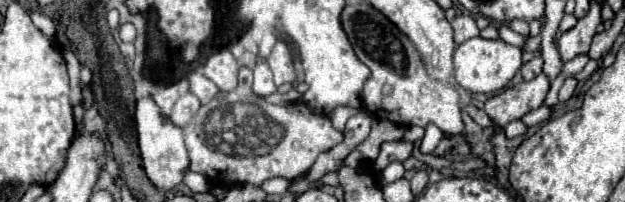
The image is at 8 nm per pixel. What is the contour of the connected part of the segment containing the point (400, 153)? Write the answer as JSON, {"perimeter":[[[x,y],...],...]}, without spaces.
{"perimeter":[[[392,140],[392,142],[382,142],[380,144],[380,154],[378,158],[372,162],[372,170],[376,174],[380,174],[390,162],[404,162],[412,156],[412,142],[406,140]]]}

